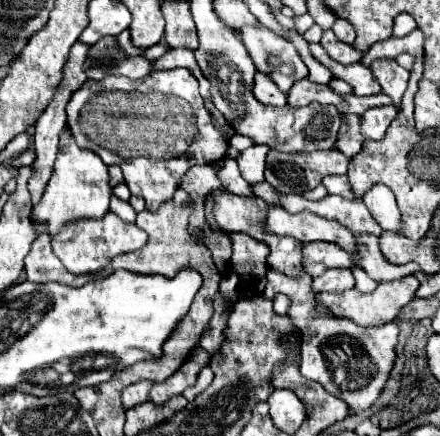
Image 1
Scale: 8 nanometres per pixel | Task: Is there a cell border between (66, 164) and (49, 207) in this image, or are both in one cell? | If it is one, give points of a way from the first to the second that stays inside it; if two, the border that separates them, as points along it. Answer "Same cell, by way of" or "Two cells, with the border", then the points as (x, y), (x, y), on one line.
Same cell, by way of (61, 186)

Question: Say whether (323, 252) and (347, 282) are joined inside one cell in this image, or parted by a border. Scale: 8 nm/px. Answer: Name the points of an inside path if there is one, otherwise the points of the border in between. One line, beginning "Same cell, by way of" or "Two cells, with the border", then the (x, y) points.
Two cells, with the border (314, 278), (319, 277), (319, 275), (322, 275), (323, 273), (326, 273), (328, 270), (334, 268), (352, 268)

